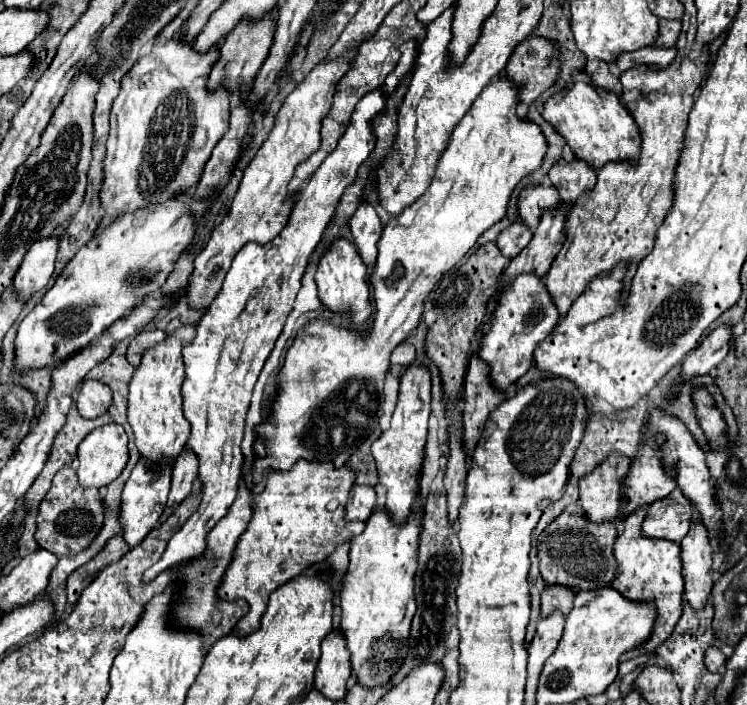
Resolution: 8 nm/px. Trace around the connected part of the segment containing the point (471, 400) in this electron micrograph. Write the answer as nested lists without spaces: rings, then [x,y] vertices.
[[[471,356],[469,372],[465,376],[463,388],[463,448],[467,458],[473,456],[475,444],[481,438],[483,424],[487,422],[493,408],[505,400],[505,394],[497,392],[489,384],[487,364],[479,362],[479,356]]]

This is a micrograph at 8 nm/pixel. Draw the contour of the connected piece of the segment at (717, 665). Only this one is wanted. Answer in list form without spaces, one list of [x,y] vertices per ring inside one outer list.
[[[711,646],[711,648],[705,650],[705,660],[703,662],[705,662],[705,668],[709,672],[719,672],[723,668],[723,664],[725,664],[725,656],[719,652],[719,648]]]

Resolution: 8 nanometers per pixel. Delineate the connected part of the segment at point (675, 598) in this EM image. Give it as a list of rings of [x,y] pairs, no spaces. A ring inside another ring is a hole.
[[[639,508],[633,516],[625,518],[625,530],[615,540],[615,548],[613,548],[613,556],[617,560],[617,572],[611,582],[611,588],[615,588],[623,598],[631,602],[645,602],[645,600],[653,602],[657,610],[657,618],[651,636],[639,648],[625,652],[621,656],[621,662],[631,660],[639,654],[653,652],[663,640],[669,638],[683,612],[683,576],[681,576],[681,558],[679,558],[681,548],[679,544],[669,540],[649,540],[641,536],[643,518],[645,518],[645,508]]]

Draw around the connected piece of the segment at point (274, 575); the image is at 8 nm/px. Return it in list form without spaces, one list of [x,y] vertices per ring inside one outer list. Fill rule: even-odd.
[[[307,462],[297,464],[287,472],[271,472],[265,480],[265,490],[253,498],[253,516],[247,530],[239,536],[233,550],[231,564],[217,588],[217,596],[225,602],[239,598],[247,600],[249,612],[235,624],[231,634],[249,636],[257,630],[261,612],[265,612],[269,594],[285,582],[299,576],[313,564],[321,564],[331,556],[339,542],[349,540],[345,528],[345,504],[355,482],[355,472],[347,466],[335,468],[331,462]],[[337,500],[337,510],[329,512],[327,504]]]

